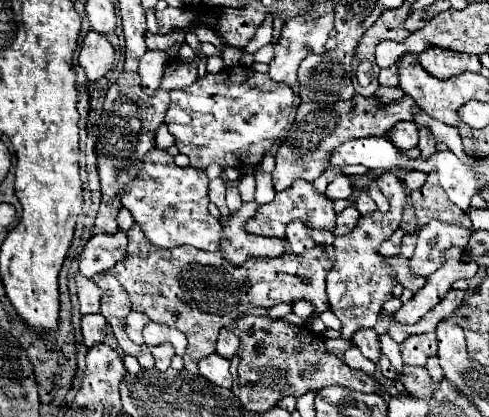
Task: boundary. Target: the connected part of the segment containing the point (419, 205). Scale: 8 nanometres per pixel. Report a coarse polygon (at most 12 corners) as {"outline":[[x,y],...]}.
{"outline":[[432,175],[410,197],[420,225],[430,219],[470,227]]}

